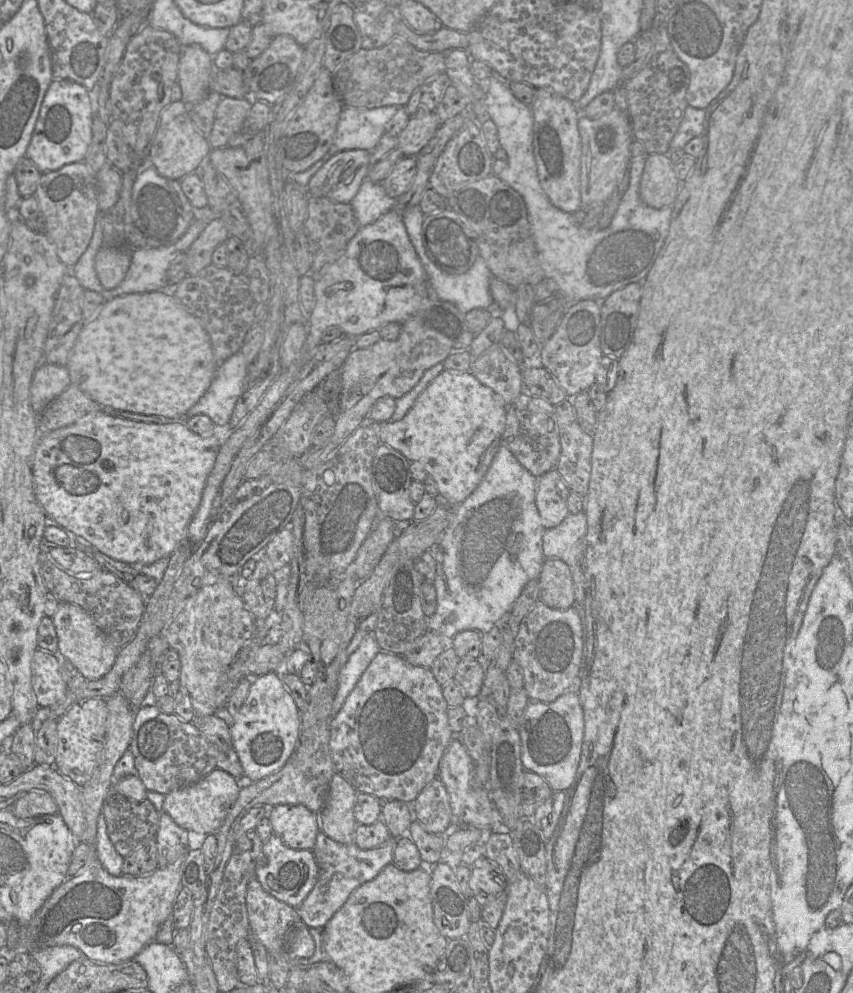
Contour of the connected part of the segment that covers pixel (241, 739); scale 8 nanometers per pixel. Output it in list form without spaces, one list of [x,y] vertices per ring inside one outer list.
[[[279,670],[276,672],[269,672],[267,674],[258,676],[251,684],[248,695],[247,695],[243,705],[241,706],[241,708],[239,709],[237,714],[232,719],[230,719],[231,720],[230,732],[231,732],[231,738],[232,738],[232,745],[233,745],[233,748],[235,749],[236,753],[238,754],[246,781],[252,781],[252,782],[258,781],[258,780],[276,772],[278,769],[280,769],[286,763],[286,761],[293,753],[293,751],[298,743],[299,734],[301,731],[301,717],[300,717],[301,713],[298,710],[292,696],[289,694],[289,692],[287,691],[286,687],[284,686],[282,680],[281,680],[281,674],[283,674],[283,673],[285,673],[285,672],[283,672],[282,670]]]

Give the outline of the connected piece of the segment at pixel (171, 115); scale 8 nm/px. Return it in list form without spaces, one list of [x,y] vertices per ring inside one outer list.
[[[172,101],[162,110],[158,128],[148,148],[152,166],[161,176],[181,183],[186,175],[199,174],[201,162],[210,151],[208,139],[196,129],[183,101]]]

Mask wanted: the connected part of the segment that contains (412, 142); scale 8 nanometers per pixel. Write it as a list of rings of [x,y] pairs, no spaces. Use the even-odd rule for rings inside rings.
[[[435,111],[423,117],[411,117],[405,129],[398,135],[398,146],[396,149],[399,149],[404,157],[415,157],[428,144],[441,124]]]

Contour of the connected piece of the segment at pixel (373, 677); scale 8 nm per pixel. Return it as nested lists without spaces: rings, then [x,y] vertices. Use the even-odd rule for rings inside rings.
[[[379,651],[330,722],[329,747],[334,773],[341,775],[358,792],[413,802],[438,777],[440,760],[450,741],[456,737],[448,723],[448,707],[442,686],[429,668],[412,665],[402,656]]]

